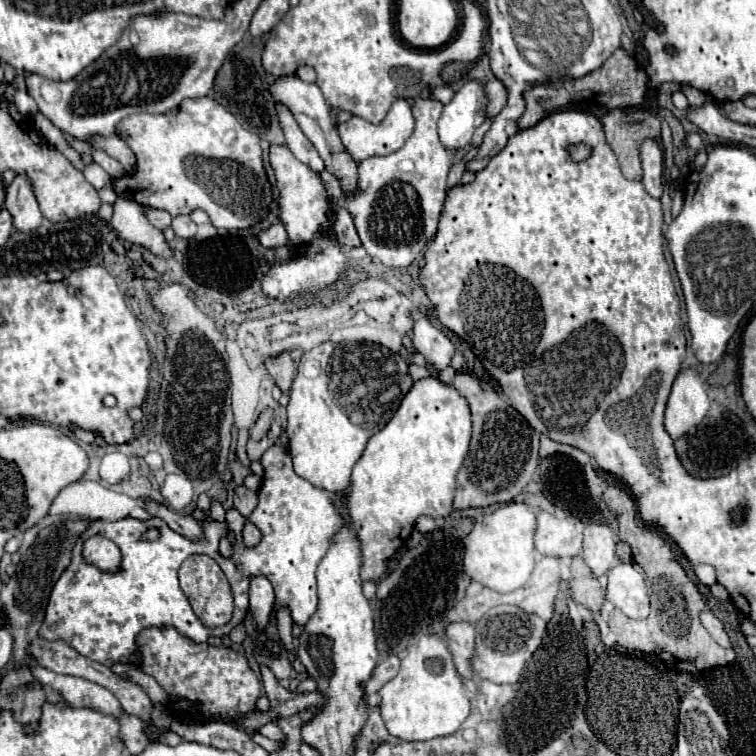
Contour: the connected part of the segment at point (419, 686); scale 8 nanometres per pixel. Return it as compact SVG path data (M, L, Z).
M437 634L419 636L417 642L405 650L399 674L387 682L379 694L379 710L389 734L407 742L455 734L471 710L463 682L447 648L447 640Z

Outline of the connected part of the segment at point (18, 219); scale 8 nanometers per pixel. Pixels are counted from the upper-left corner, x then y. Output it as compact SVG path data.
M17 174L7 188L5 208L11 212L15 230L35 230L41 222L41 210L25 174Z

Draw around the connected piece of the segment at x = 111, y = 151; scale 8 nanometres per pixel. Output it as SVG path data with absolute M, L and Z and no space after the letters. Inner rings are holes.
M109 136L109 138L93 138L93 148L97 150L103 150L107 152L109 156L117 158L123 168L133 174L135 172L135 166L137 166L137 160L135 160L135 154L131 152L131 148L123 142L121 136Z

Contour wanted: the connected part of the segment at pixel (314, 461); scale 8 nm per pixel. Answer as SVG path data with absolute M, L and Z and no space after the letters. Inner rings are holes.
M325 342L309 350L299 362L287 404L285 434L291 442L295 472L319 488L327 488L331 492L345 490L349 486L351 466L361 458L367 440L391 420L403 396L409 392L411 386L407 368L409 364L397 352L391 352L389 348L375 342Z

